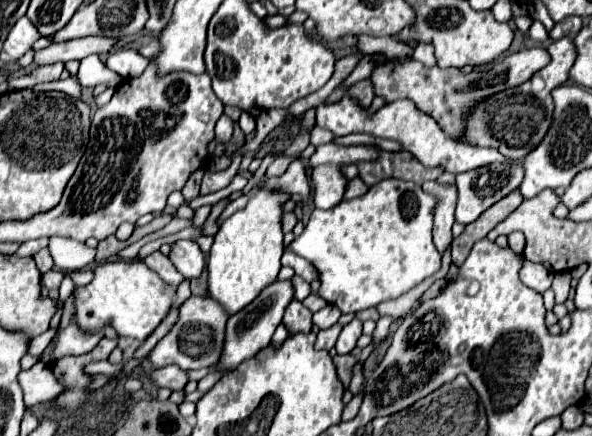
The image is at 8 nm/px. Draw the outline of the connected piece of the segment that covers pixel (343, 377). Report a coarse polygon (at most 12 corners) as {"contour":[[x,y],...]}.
{"contour":[[353,354],[335,356],[337,368],[343,388],[349,388],[353,378],[353,366],[357,358]]}

